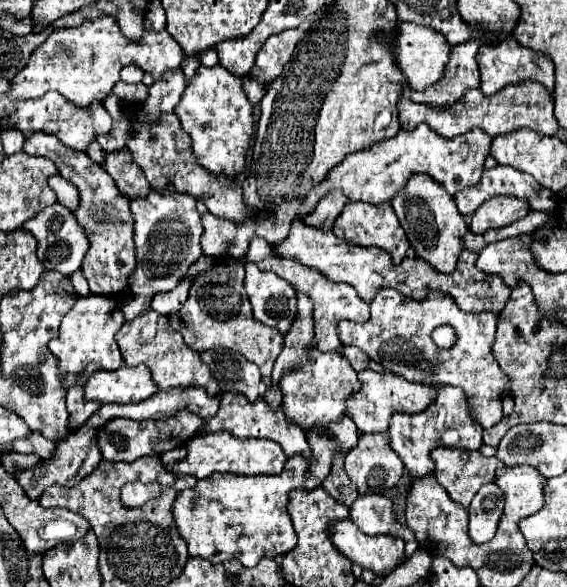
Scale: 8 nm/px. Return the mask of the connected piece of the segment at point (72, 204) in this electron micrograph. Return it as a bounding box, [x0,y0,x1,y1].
[49,173,79,211]

